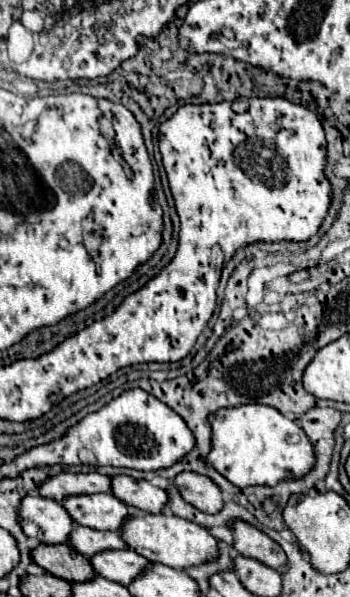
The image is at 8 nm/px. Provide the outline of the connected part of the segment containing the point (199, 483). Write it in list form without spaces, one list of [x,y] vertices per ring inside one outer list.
[[[183,471],[175,477],[181,497],[203,513],[219,513],[223,509],[221,489],[205,475]]]

